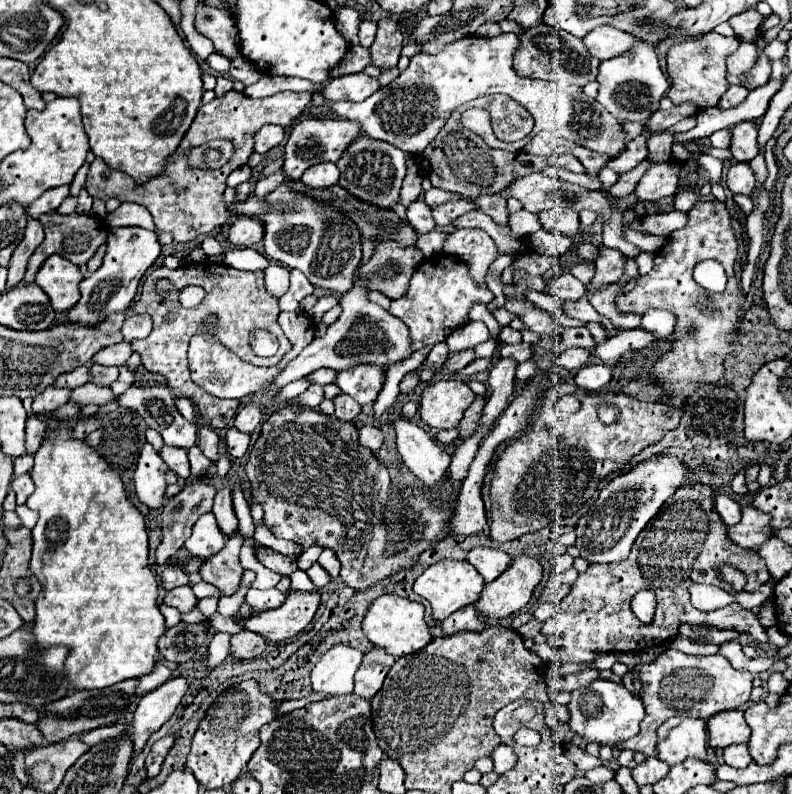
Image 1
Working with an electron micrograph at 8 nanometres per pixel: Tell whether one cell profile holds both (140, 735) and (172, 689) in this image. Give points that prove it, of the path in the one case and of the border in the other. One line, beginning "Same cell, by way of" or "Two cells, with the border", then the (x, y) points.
Same cell, by way of (159, 702)

